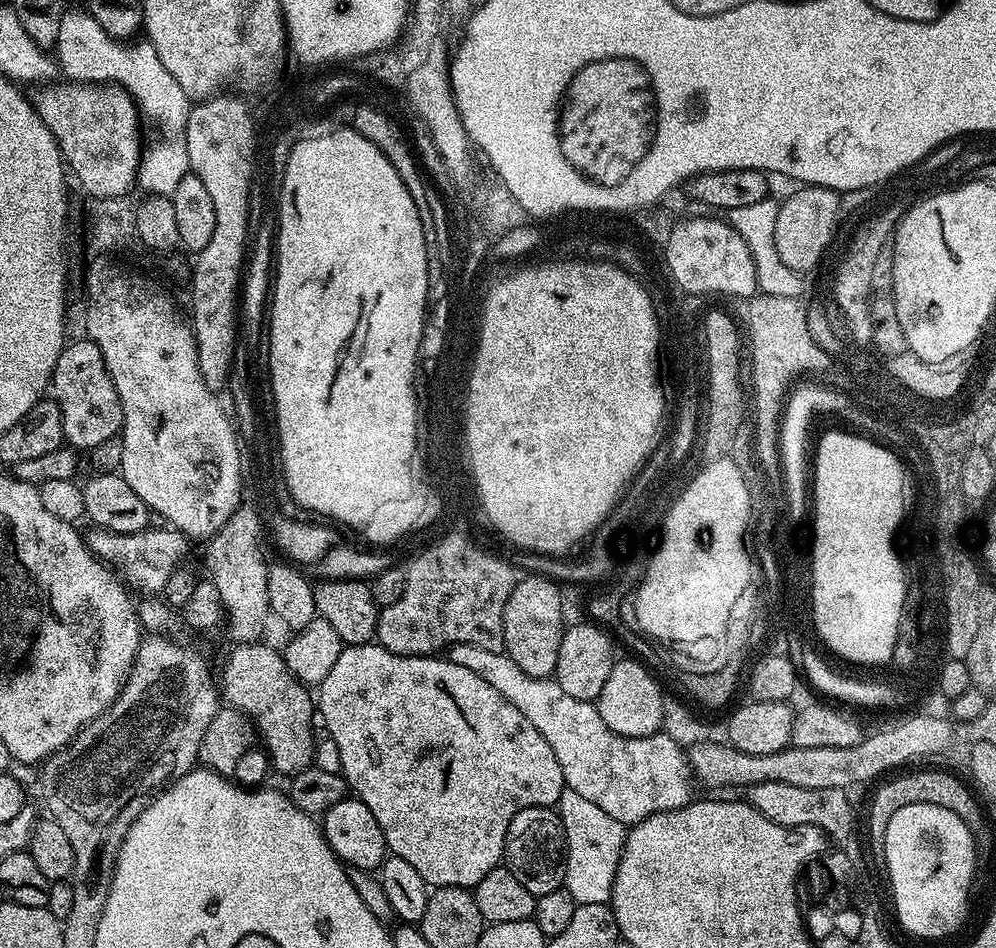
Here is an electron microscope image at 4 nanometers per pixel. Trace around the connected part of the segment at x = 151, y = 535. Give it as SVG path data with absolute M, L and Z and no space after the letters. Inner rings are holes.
M149 526L134 534L108 532L105 528L93 527L92 533L87 533L86 543L100 561L119 573L125 585L133 589L141 588L144 594L160 594L170 574L185 563L184 555L188 552L188 544L190 545L189 537L184 533L177 532L171 526L163 527Z

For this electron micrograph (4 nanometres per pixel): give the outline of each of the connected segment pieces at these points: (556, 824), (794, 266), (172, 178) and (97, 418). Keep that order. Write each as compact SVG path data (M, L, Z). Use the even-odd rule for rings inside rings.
M527 808L514 814L504 843L504 860L507 868L516 875L518 882L522 882L522 886L526 886L526 890L530 890L530 894L541 896L562 887L567 857L566 830L560 821L559 811Z
M815 186L797 187L797 192L789 194L785 200L779 201L778 223L774 226L774 246L778 246L778 254L782 262L790 266L790 270L801 274L809 274L818 268L816 258L826 242L837 235L836 223L842 220L840 215L841 193L833 188Z
M65 11L60 19L58 38L54 45L54 59L59 71L64 72L69 81L78 84L116 85L124 88L133 97L139 111L147 115L154 123L160 124L164 140L157 144L150 143L143 149L140 158L138 188L152 198L168 198L178 190L182 178L189 175L188 147L184 145L184 131L188 125L188 109L190 98L174 82L174 77L166 66L162 66L162 58L158 58L158 50L154 50L147 38L135 42L111 36L101 26L92 13Z
M81 338L73 344L72 341L65 343L52 371L50 392L60 408L64 438L71 447L96 448L123 429L124 411L118 390L106 370L102 350L98 350L93 340Z

